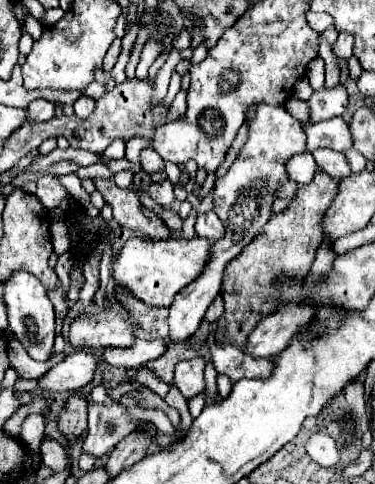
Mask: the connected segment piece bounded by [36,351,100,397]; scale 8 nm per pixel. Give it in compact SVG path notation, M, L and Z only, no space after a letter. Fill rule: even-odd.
M76 351L72 355L68 355L64 361L60 361L58 365L54 365L38 383L38 393L48 393L58 395L62 391L68 389L78 389L86 383L92 381L94 377L94 367L100 361L100 357L84 353L84 351Z

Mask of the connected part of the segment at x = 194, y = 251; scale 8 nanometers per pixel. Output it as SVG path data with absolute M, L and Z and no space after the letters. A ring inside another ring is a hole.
M134 237L130 239L114 261L114 279L116 283L128 287L136 293L138 299L148 305L170 305L174 295L196 281L200 273L206 269L212 257L212 241L208 239L166 239L166 241L150 241Z

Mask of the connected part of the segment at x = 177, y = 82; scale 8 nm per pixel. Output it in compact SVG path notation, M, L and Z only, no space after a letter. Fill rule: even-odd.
M174 72L172 74L172 78L170 79L167 95L164 98L164 102L166 103L166 105L171 105L176 94L180 90L180 85L181 85L181 76L176 72Z

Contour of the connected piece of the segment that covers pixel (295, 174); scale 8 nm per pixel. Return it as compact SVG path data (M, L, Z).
M300 153L300 155L296 155L296 157L292 157L288 161L286 169L288 169L290 179L294 179L300 185L306 185L308 181L314 179L316 161L314 161L314 157L310 153Z

